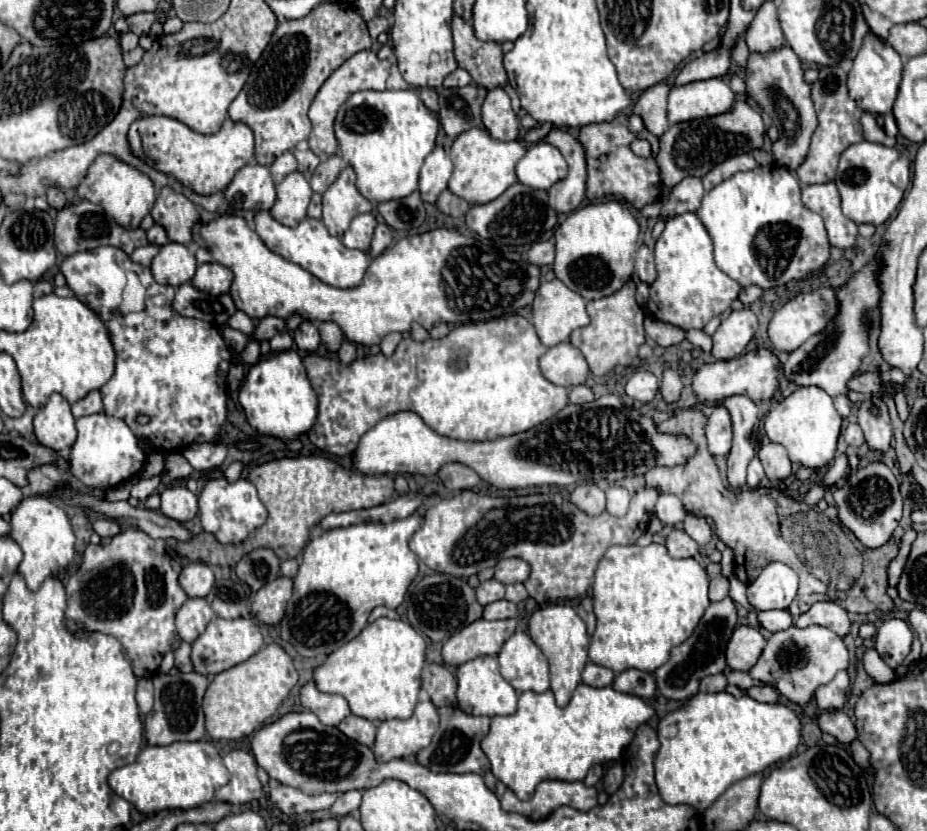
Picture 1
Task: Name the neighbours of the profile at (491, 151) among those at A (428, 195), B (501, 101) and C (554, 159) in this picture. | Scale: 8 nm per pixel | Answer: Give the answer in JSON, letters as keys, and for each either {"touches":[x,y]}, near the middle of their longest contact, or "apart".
{"A":{"touches":[452,166]},"B":{"touches":[499,140]},"C":{"touches":[517,162]}}

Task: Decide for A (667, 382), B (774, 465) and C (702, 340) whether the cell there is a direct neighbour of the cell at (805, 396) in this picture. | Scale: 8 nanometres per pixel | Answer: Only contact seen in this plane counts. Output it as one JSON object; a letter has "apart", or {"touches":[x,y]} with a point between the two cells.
{"A":"apart","B":{"touches":[785,449]},"C":"apart"}

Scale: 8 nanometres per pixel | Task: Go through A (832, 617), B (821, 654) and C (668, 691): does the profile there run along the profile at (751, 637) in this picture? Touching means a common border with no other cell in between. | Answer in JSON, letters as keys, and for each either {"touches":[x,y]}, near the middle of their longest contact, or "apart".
{"A":"apart","B":{"touches":[760,655]},"C":{"touches":[726,647]}}

